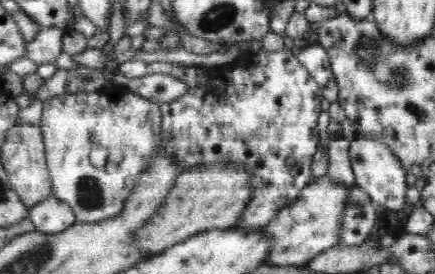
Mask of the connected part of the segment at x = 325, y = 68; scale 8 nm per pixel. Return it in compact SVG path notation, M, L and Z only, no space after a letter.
M310 42L304 47L297 49L296 56L301 62L301 65L309 70L311 78L318 83L319 89L324 97L325 105L327 106L331 102L337 102L340 89L332 73L330 59L323 46Z

